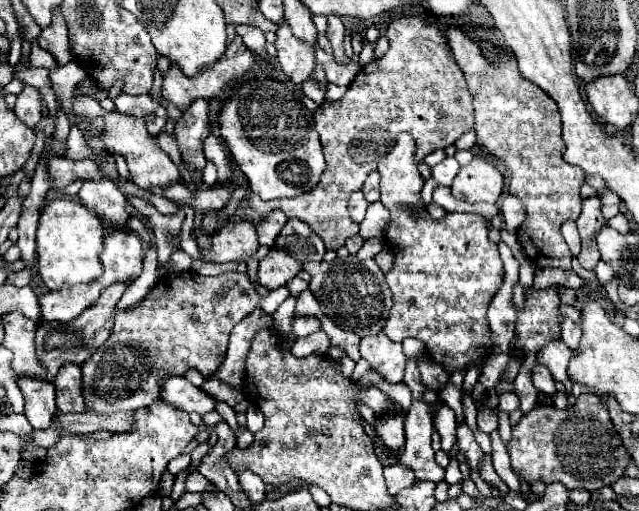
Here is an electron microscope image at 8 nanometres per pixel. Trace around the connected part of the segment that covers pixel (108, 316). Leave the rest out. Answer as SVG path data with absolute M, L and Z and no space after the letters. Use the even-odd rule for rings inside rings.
M112 286L108 290L104 290L104 294L100 296L100 300L96 302L96 306L90 306L88 310L84 310L84 314L80 314L78 318L74 318L72 322L44 322L42 326L38 326L36 330L36 350L38 350L38 360L42 362L46 376L50 380L54 380L54 376L58 374L58 368L66 362L74 362L74 364L82 364L84 360L88 360L92 356L92 352L104 344L110 336L110 330L114 326L114 314L116 314L116 302L120 300L120 294L126 290L126 286Z

